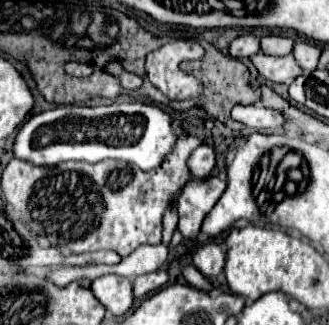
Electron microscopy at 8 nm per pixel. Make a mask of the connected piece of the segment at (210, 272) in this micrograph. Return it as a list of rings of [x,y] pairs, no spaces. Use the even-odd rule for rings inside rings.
[[[217,243],[201,245],[193,255],[193,265],[207,277],[215,279],[223,273],[225,267],[225,251]]]

